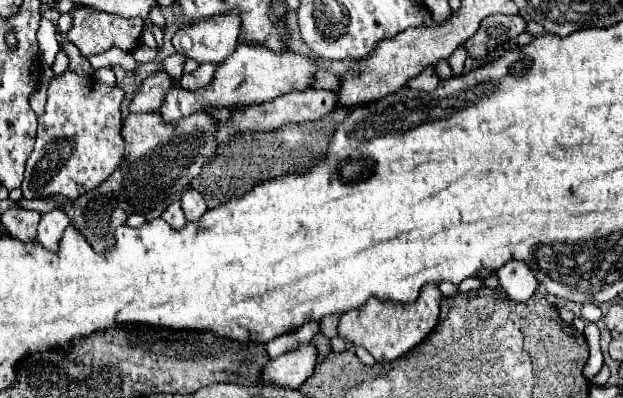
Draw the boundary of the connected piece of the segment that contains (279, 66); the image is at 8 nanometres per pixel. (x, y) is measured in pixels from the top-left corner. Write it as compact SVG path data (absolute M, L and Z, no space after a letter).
M239 45L237 51L221 63L211 79L209 85L197 89L197 91L185 91L185 89L171 89L159 107L159 115L165 123L177 123L179 119L185 119L199 111L215 111L215 109L235 109L245 105L261 105L267 101L273 101L279 95L291 93L295 89L307 89L311 85L311 77L315 75L317 67L311 59L293 53L287 49L285 53L269 51L267 47L253 47L253 45Z

